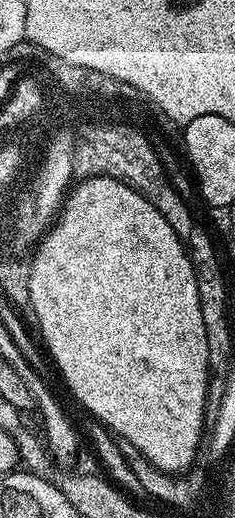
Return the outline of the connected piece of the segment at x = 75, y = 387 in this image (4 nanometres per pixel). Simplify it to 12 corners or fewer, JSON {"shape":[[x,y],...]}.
{"shape":[[66,192],[29,311],[88,416],[192,470],[211,370],[184,240]]}

